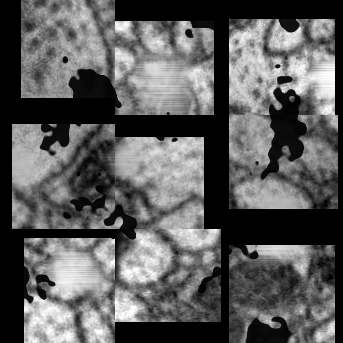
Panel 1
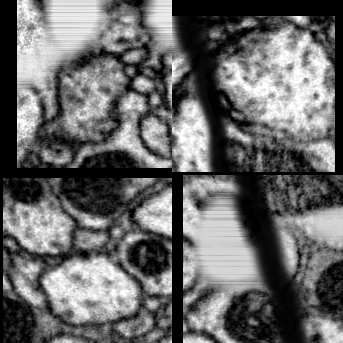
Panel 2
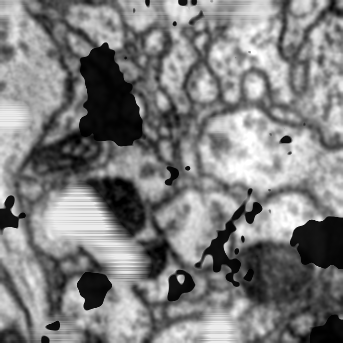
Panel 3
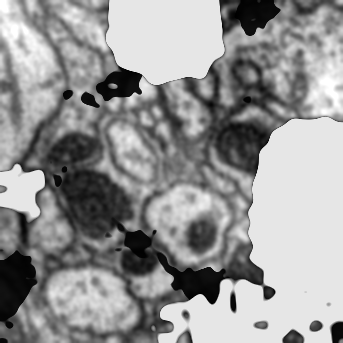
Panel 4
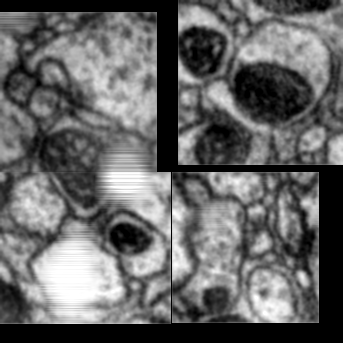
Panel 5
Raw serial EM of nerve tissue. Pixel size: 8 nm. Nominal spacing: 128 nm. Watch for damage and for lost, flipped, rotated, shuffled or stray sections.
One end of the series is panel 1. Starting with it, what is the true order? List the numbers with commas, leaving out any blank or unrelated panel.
1, 3, 4, 5, 2

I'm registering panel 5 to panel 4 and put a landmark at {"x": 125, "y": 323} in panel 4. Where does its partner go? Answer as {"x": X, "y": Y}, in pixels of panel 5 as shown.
{"x": 124, "y": 303}

